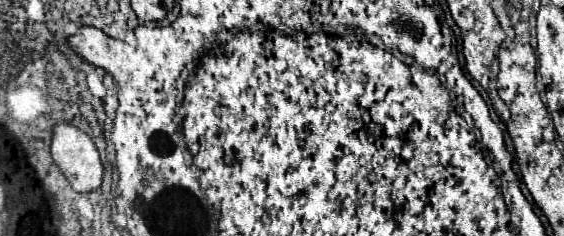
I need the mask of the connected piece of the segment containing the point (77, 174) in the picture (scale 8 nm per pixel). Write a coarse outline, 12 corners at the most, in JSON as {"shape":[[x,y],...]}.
{"shape":[[71,124],[53,128],[51,154],[79,194],[103,182],[93,140]]}

